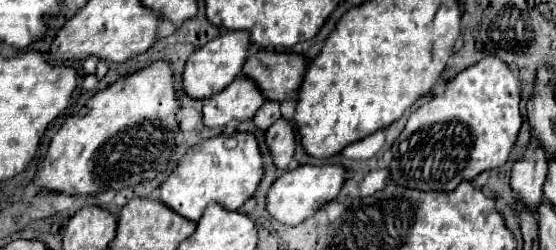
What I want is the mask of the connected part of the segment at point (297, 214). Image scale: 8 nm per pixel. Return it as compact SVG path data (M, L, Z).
M302 165L288 173L282 173L268 189L266 195L266 211L284 225L300 225L308 217L312 217L318 209L322 209L326 203L334 201L344 185L344 169L340 165Z

